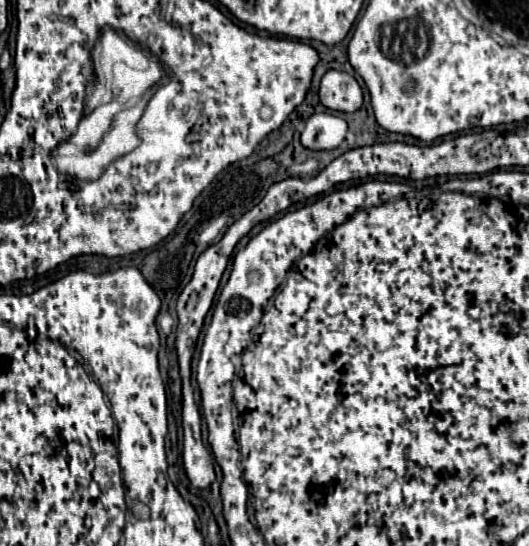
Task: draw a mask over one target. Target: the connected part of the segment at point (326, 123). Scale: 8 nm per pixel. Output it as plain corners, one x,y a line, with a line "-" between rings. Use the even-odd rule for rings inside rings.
315,113
307,119
307,127
301,133
301,143
307,149
323,151
335,149
345,141
347,123
331,113

